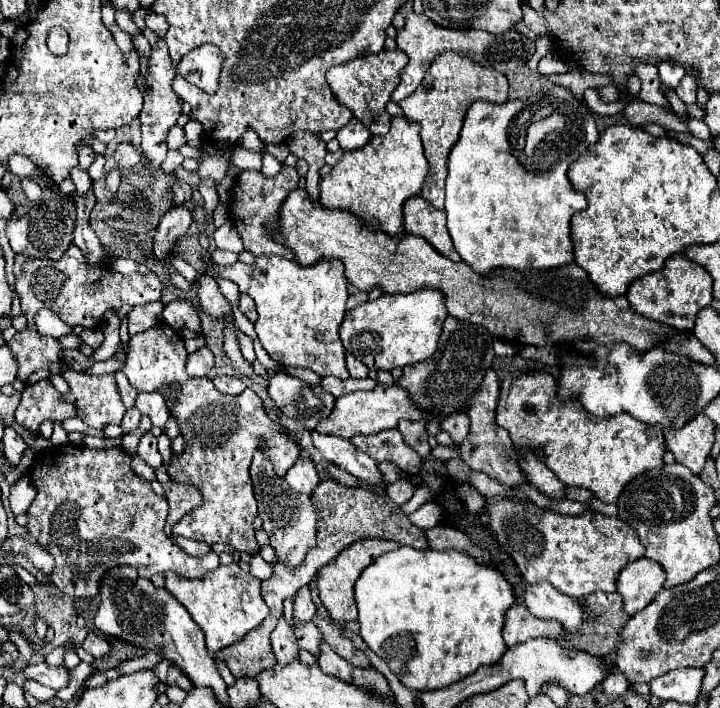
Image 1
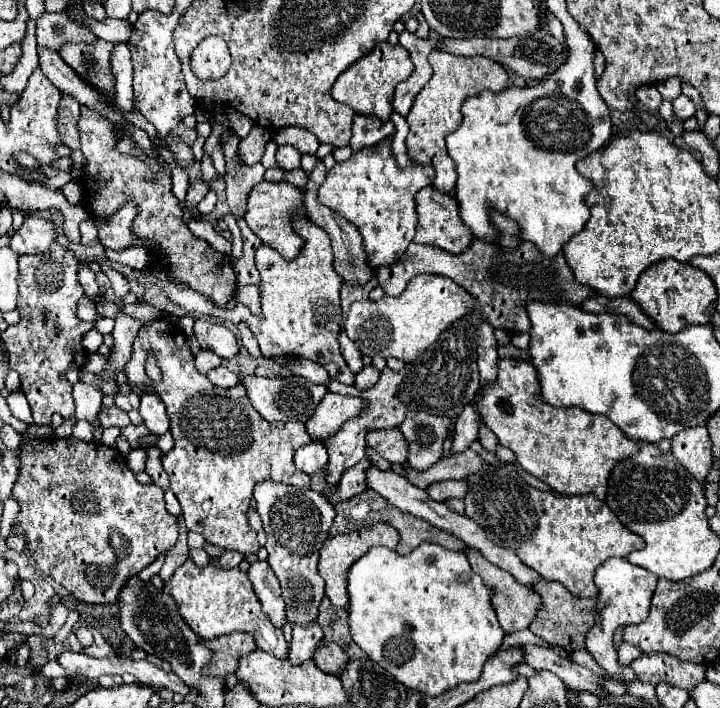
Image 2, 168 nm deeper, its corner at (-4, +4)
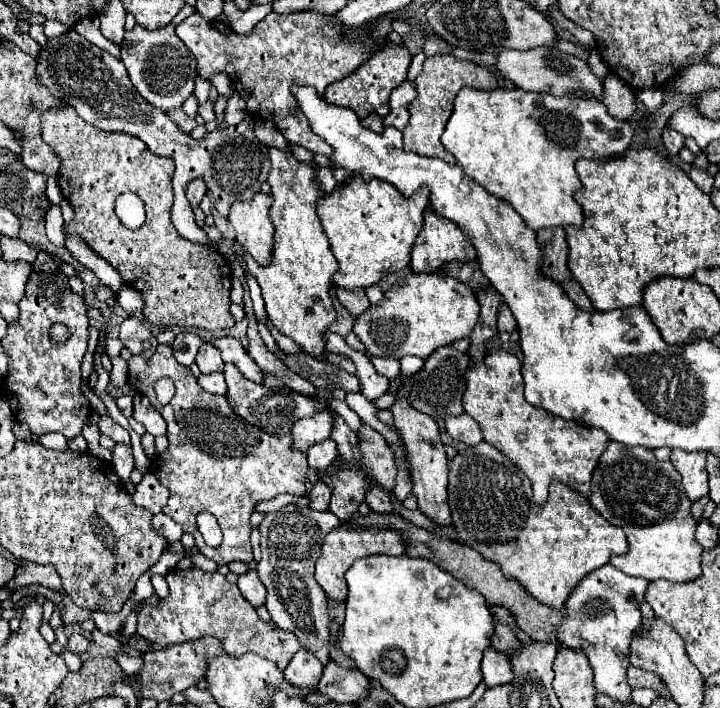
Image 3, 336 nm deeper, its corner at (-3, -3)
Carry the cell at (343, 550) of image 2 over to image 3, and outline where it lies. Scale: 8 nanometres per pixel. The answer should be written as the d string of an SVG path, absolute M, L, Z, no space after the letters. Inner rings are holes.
M339 525L337 529L333 529L323 545L321 545L321 555L317 559L317 569L315 569L315 579L317 583L323 587L323 591L343 603L347 597L347 583L345 583L345 571L351 567L351 563L359 557L367 557L367 555L377 555L377 553L385 553L385 555L403 555L405 553L405 539L401 537L401 533L393 531L393 529L377 529L377 527L365 527L365 529L353 529L349 525Z

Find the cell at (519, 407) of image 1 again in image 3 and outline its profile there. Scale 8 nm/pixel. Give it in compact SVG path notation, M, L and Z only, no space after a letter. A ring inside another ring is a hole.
M489 349L481 363L473 363L473 369L467 373L463 409L479 423L483 439L501 449L505 457L529 475L537 503L545 501L551 479L559 479L573 491L589 497L591 473L607 449L609 435L597 427L585 427L529 405L523 397L521 363L515 355Z

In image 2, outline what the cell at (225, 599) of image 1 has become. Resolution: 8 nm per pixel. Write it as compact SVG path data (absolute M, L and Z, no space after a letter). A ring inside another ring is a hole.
M190 558L172 574L170 582L164 584L164 592L168 592L182 614L182 618L192 626L192 630L202 640L214 640L220 636L228 636L234 632L248 632L256 638L260 650L266 650L278 658L288 656L288 642L284 640L282 630L274 628L266 614L256 614L256 600L252 582L248 574L240 568L218 568L204 566L198 568Z

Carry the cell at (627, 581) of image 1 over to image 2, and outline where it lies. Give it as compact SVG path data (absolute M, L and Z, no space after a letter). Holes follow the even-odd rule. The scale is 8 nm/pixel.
M610 558L606 560L594 574L594 582L598 586L598 634L588 634L586 636L586 650L594 656L594 660L616 680L634 680L635 673L630 668L624 668L618 664L618 654L612 646L612 636L618 626L624 624L640 624L648 612L650 612L650 600L656 590L658 578L650 574L646 568L630 564L626 558Z

